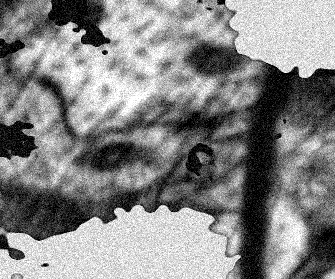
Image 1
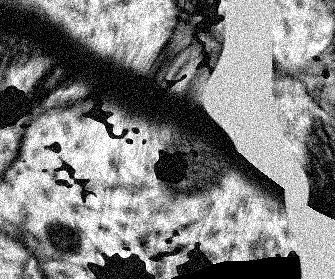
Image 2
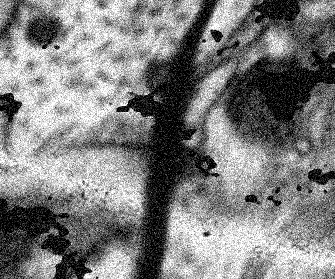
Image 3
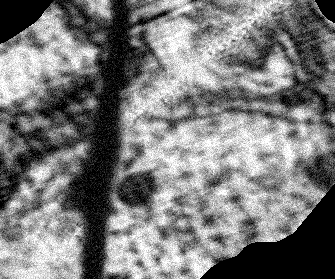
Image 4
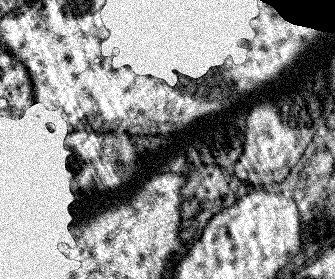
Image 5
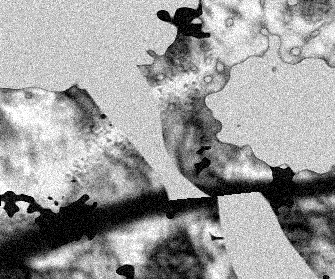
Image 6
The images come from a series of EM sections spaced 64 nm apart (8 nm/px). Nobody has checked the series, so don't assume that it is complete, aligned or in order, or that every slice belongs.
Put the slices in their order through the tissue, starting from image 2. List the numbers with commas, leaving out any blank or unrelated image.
2, 5, 3, 1, 4, 6

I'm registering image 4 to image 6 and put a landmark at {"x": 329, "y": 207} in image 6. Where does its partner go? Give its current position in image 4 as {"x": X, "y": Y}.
{"x": 318, "y": 124}

